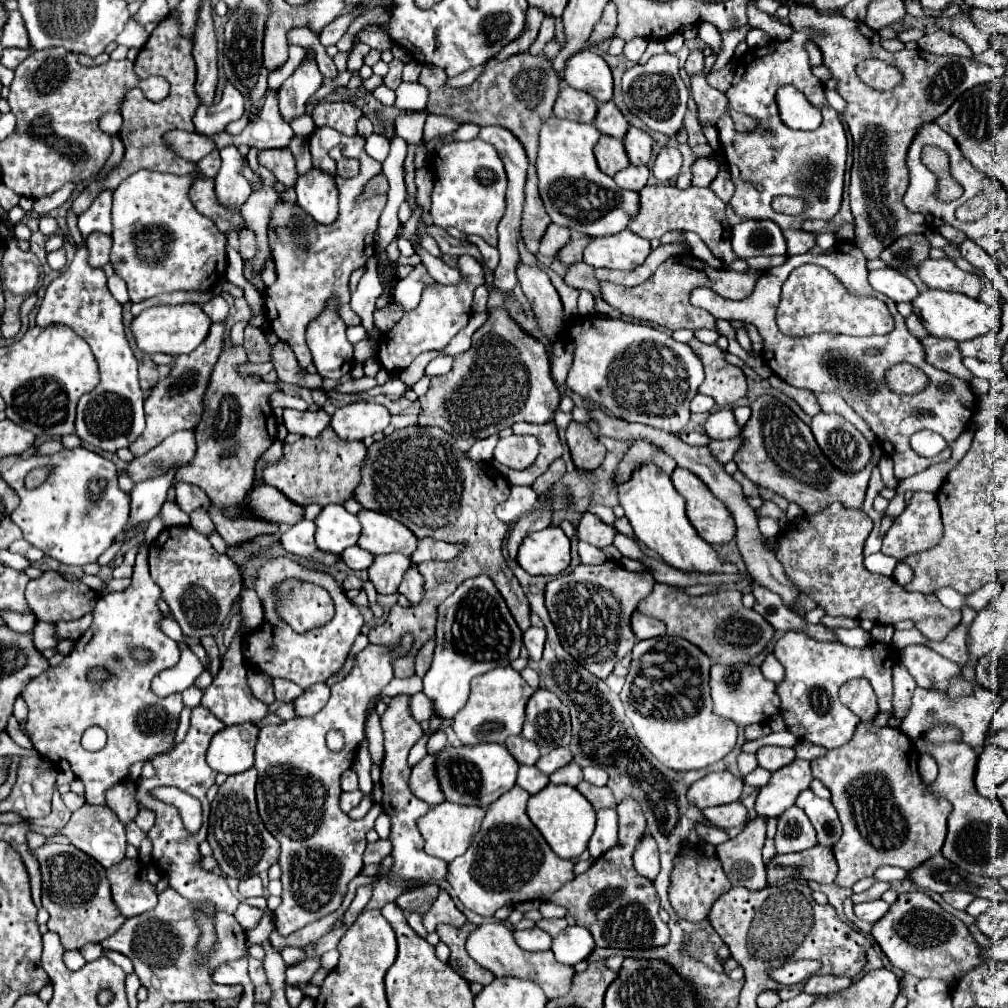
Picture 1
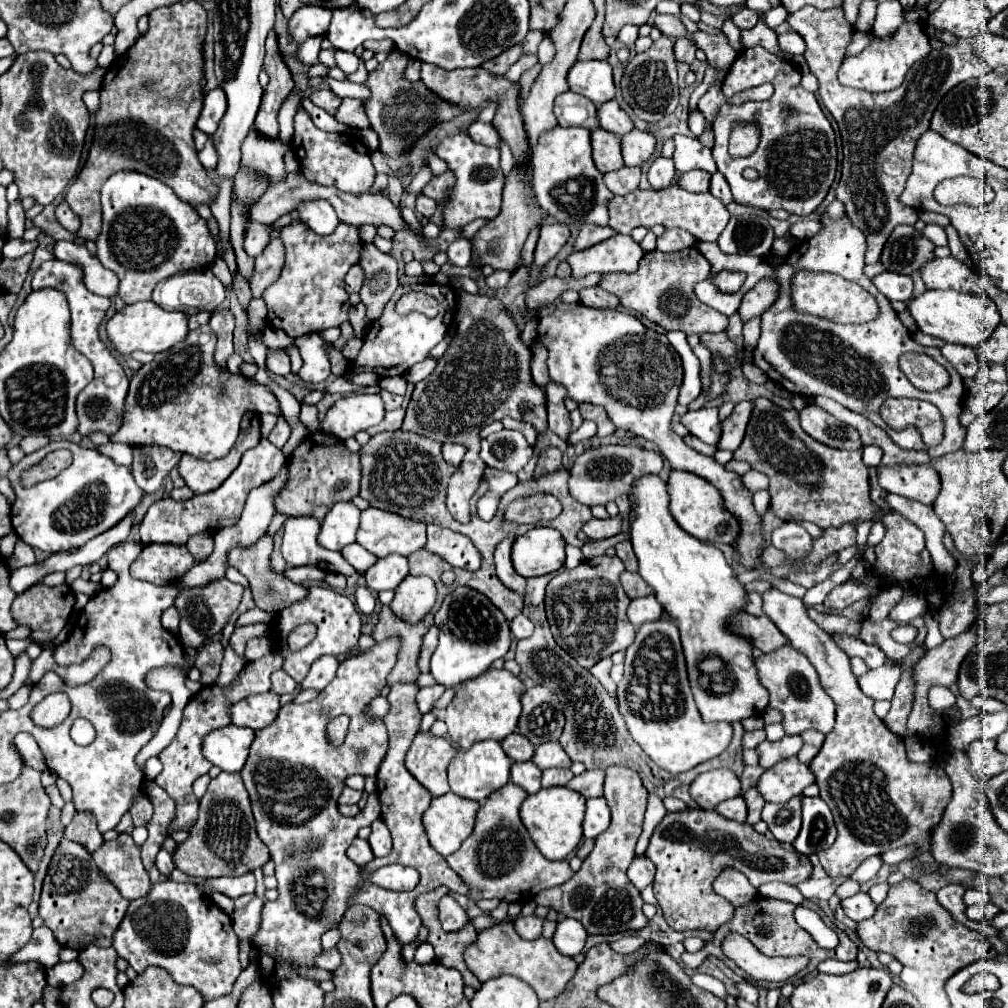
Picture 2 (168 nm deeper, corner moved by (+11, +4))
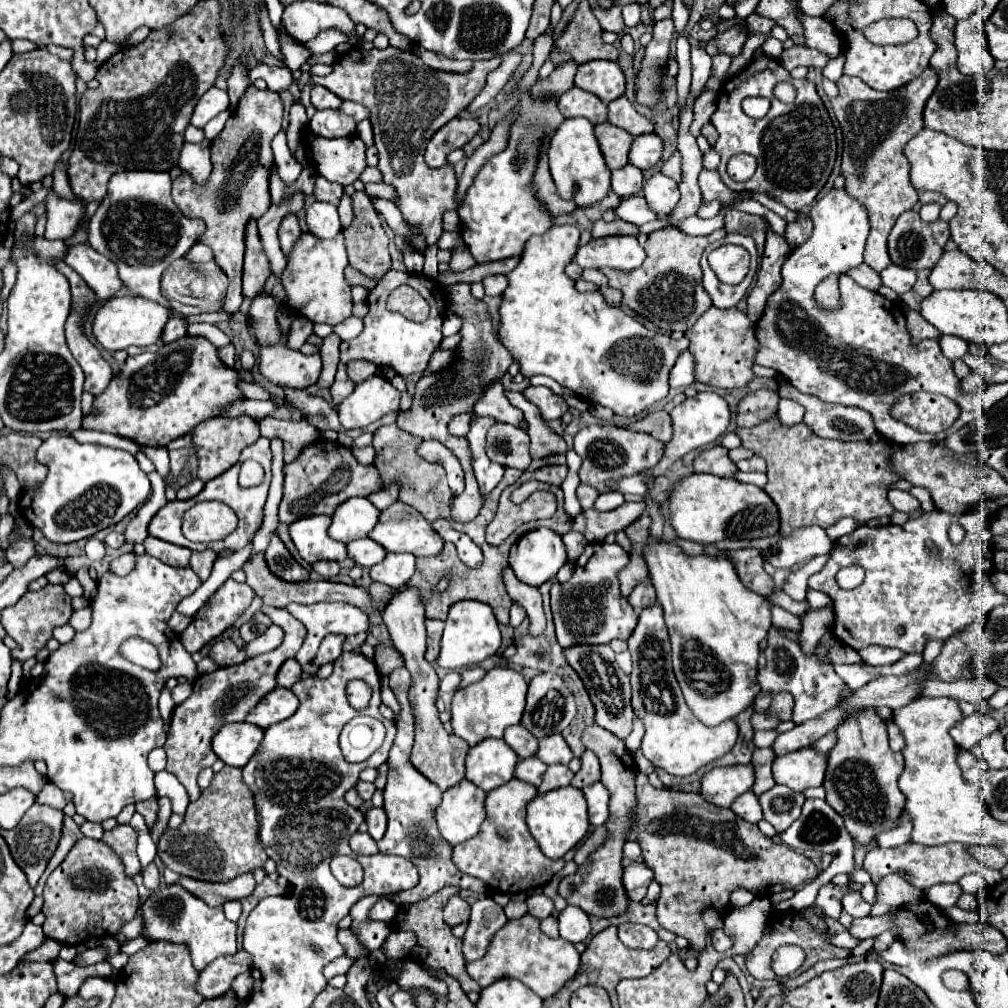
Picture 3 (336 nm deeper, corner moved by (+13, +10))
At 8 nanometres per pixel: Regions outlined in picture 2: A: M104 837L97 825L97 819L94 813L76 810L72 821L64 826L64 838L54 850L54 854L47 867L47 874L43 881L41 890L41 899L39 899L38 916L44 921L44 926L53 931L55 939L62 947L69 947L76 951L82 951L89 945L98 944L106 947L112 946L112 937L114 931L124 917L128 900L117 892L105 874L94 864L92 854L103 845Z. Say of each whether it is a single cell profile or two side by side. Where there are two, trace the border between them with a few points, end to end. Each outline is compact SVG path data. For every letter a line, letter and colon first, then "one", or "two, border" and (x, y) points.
A: two, border (63, 838), (77, 842), (92, 853)

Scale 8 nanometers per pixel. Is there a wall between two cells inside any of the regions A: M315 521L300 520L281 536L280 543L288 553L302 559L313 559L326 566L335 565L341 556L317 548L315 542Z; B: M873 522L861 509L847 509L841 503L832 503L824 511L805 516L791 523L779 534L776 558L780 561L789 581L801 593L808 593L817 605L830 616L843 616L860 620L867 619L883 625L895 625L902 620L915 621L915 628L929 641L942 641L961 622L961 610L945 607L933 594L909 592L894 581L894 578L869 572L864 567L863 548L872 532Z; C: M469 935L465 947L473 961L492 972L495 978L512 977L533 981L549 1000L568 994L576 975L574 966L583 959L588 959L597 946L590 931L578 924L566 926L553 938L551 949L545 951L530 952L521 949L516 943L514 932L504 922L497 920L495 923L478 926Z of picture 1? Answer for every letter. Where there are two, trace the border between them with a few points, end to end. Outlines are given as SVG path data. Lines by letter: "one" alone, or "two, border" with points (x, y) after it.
A: one
B: one
C: two, border (551, 949), (557, 960), (573, 966)

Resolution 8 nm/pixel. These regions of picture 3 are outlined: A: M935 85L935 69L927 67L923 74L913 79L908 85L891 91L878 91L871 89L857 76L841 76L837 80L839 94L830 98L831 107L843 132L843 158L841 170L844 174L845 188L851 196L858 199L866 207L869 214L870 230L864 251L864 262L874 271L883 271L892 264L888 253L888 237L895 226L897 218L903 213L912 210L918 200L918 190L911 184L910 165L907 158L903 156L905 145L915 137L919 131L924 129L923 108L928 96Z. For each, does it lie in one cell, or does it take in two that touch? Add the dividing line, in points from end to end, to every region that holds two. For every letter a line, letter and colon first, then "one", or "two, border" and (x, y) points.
A: one

